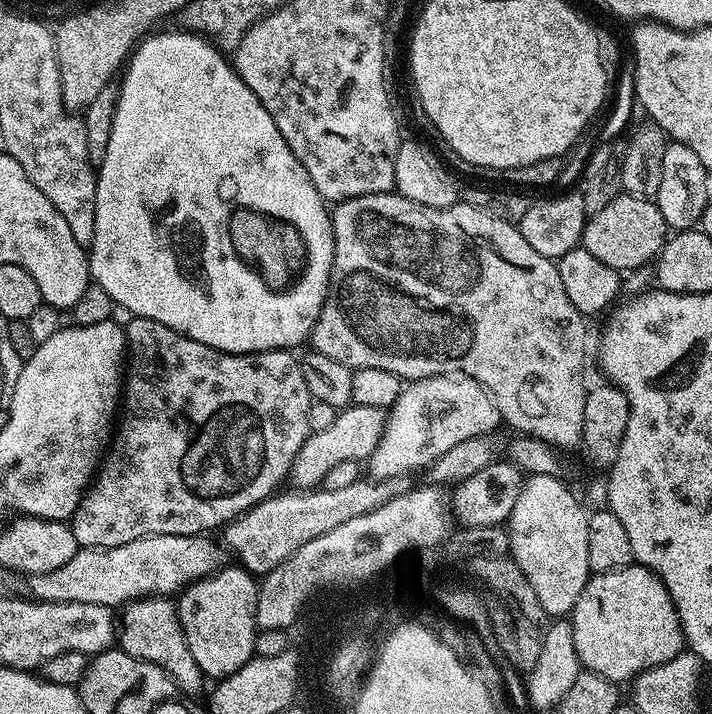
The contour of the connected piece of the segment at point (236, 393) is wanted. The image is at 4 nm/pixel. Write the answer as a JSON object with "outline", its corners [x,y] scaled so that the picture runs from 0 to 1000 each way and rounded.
{"outline":[[[185,443],[181,450],[174,459],[177,525],[171,532],[171,576],[167,578],[166,598],[156,618],[157,629],[154,622],[145,640],[143,654],[124,679],[124,686],[98,730],[108,763],[115,768],[177,765],[177,759],[188,759],[194,754],[216,748],[278,751],[292,748],[296,739],[313,741],[315,735],[383,693],[395,682],[392,678],[406,665],[413,636],[434,608],[433,570],[438,566],[440,557],[433,550],[430,534],[424,527],[423,506],[416,499],[410,500],[409,492],[386,487],[378,493],[309,493],[305,487],[296,487],[284,479],[272,479],[272,473],[258,471],[250,462],[239,462],[239,457],[228,457],[228,451],[216,451],[198,443]]]}

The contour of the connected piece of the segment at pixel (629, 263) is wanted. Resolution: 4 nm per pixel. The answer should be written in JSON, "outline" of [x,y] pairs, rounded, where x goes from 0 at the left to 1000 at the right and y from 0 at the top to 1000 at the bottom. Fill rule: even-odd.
{"outline":[[[869,272],[844,296],[827,301],[826,310],[820,312],[815,342],[829,350],[834,361],[851,367],[851,373],[881,384],[914,371],[933,347],[933,339],[940,329],[938,312],[935,305],[930,305],[930,294],[924,294],[920,279]]]}

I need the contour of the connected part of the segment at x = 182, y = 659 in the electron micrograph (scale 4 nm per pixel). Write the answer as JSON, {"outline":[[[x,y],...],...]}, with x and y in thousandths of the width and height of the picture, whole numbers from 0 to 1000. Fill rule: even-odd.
{"outline":[[[211,835],[201,840],[187,840],[173,847],[166,863],[166,906],[169,912],[195,924],[222,931],[246,955],[249,965],[264,975],[275,975],[287,964],[287,940],[272,927],[267,905],[261,905],[261,888],[253,875],[247,846],[229,835]]]}

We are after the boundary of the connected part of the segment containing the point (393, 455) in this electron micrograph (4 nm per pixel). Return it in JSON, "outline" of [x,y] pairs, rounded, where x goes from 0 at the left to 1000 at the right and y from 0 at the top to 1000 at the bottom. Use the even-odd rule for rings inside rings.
{"outline":[[[597,527],[594,532],[580,532],[563,542],[559,557],[544,573],[539,606],[531,625],[522,632],[521,665],[529,672],[573,667],[603,651],[626,630],[666,613],[666,608],[698,604],[705,590],[691,553],[659,527]]]}

